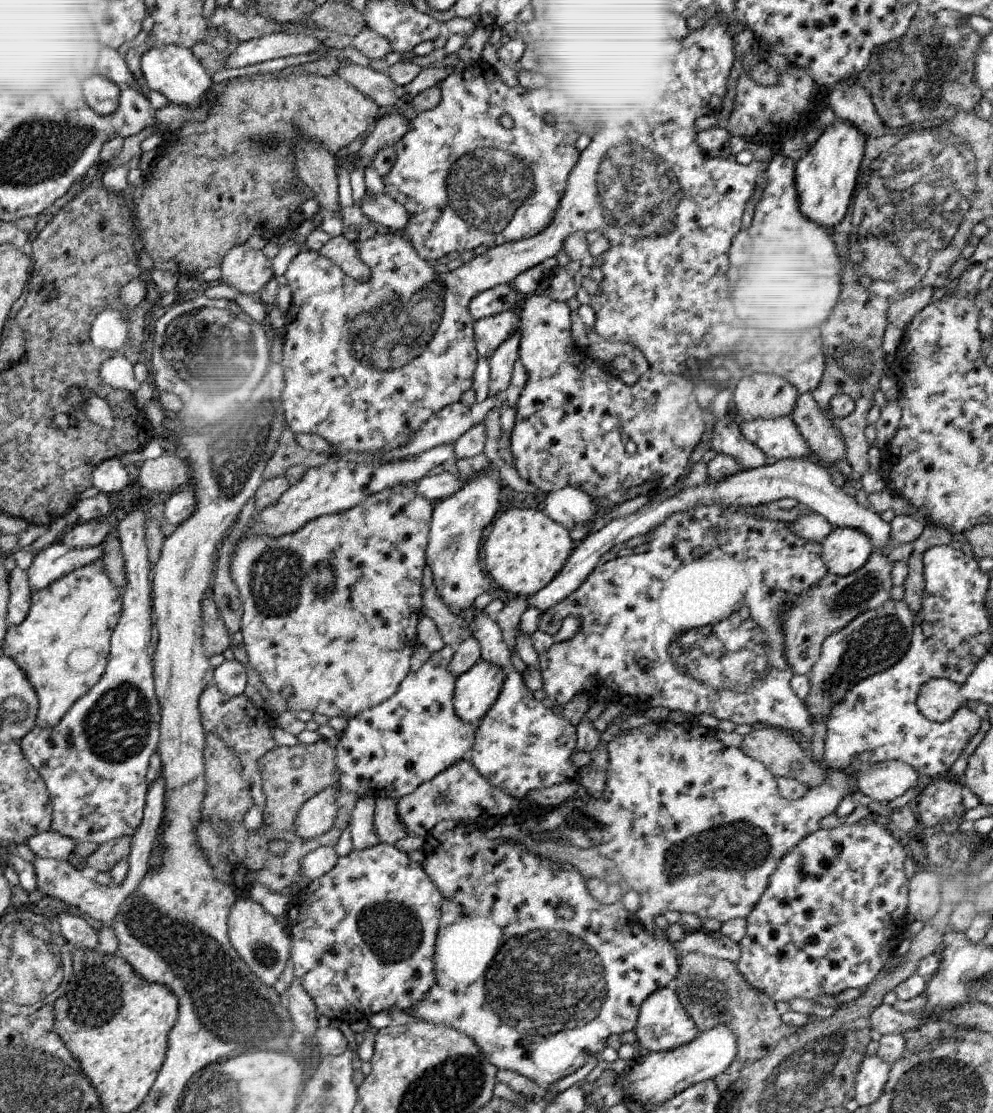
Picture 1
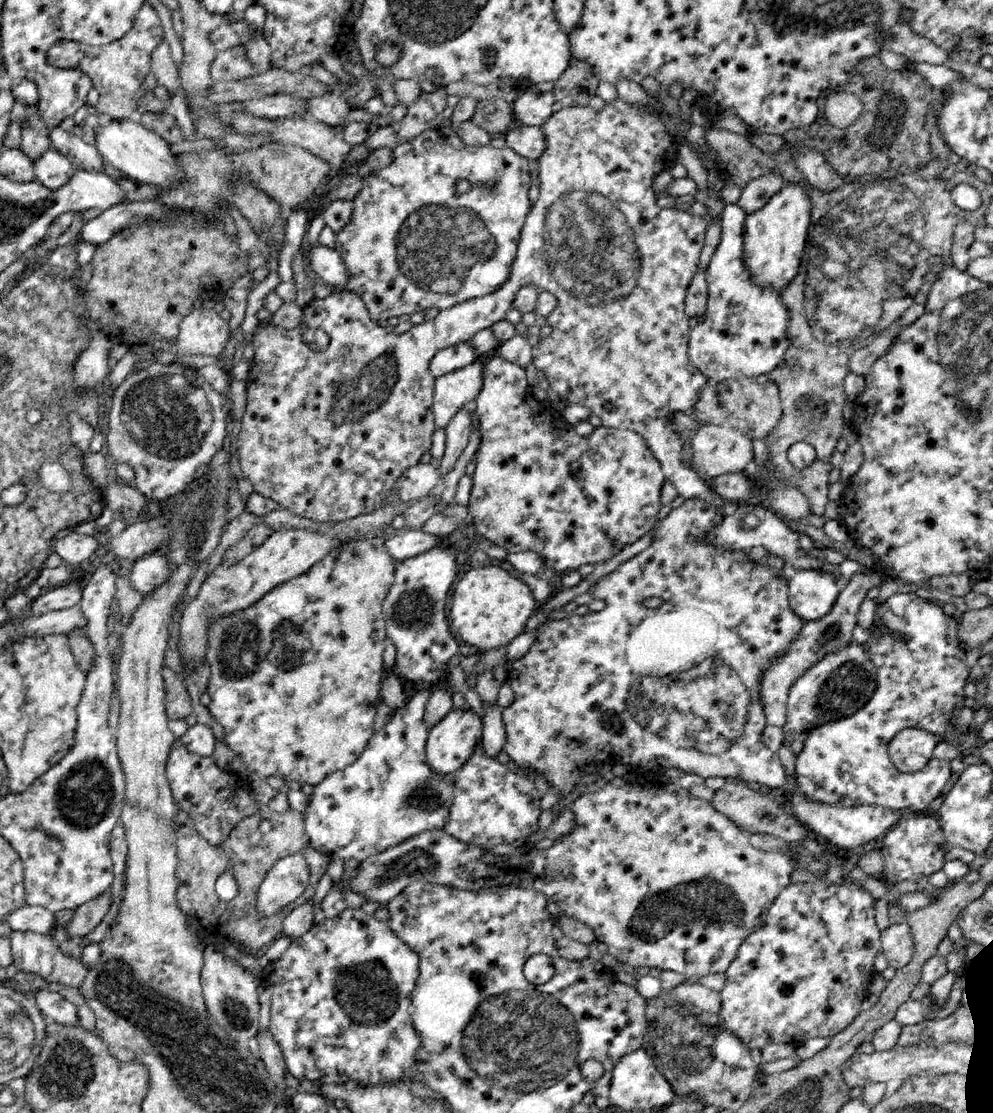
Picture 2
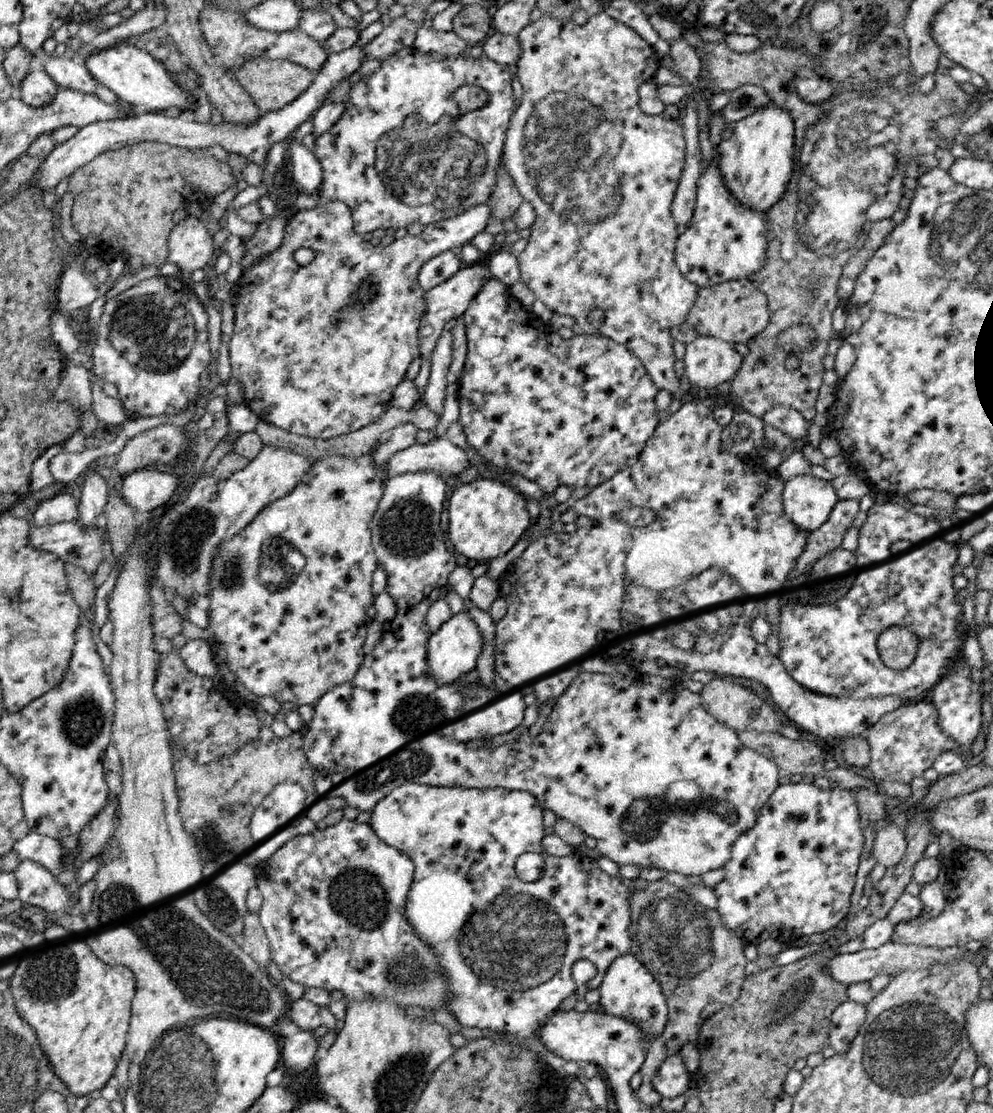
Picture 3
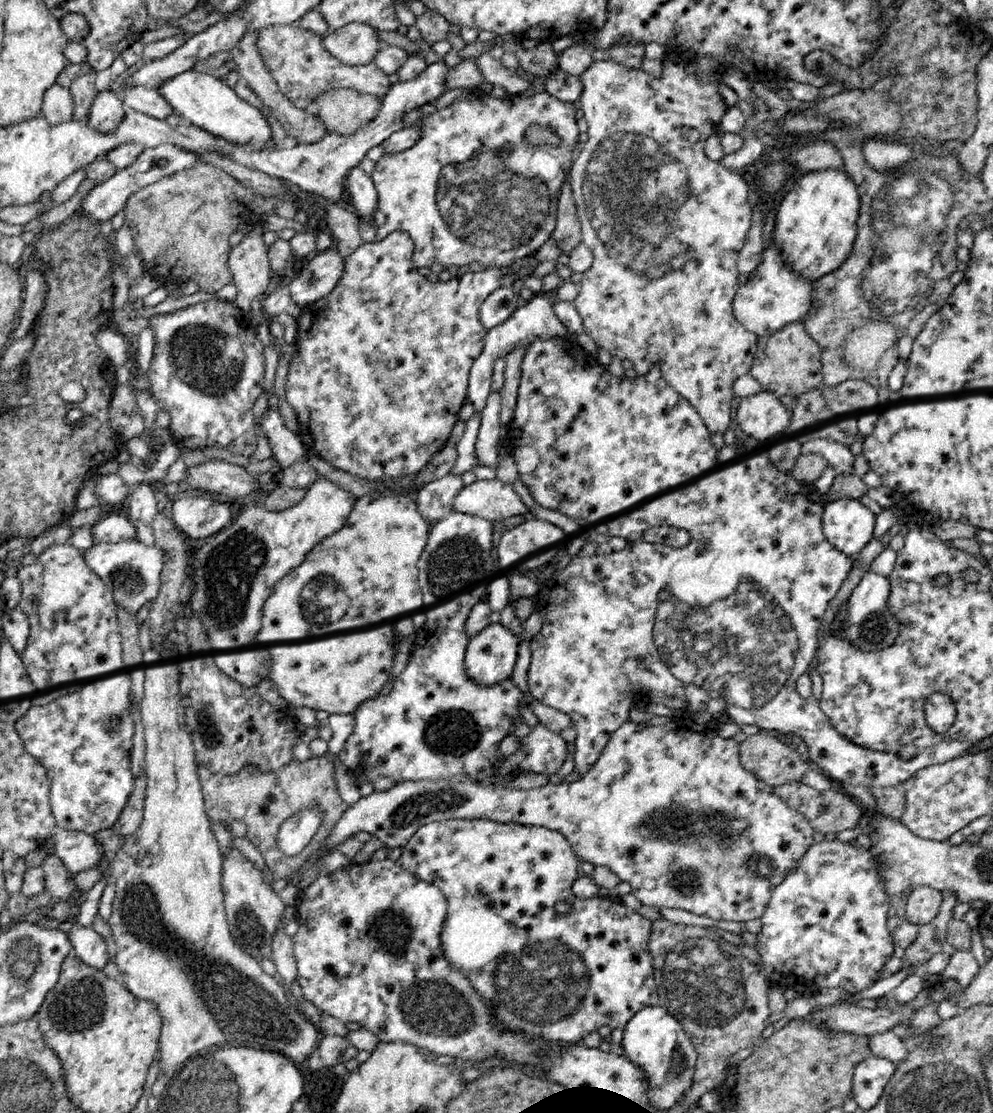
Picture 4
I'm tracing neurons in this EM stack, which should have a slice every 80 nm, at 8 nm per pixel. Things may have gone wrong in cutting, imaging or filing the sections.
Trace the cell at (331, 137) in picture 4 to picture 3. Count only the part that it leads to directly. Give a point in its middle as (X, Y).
(253, 141)

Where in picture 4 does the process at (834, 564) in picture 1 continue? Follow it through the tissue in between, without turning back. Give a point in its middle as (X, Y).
(849, 525)

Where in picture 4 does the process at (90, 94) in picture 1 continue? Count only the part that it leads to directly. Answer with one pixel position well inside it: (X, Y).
(107, 114)

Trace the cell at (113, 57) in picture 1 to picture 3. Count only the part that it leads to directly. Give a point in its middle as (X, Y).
(69, 73)

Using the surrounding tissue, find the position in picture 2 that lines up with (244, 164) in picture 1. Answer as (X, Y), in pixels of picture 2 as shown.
(197, 230)

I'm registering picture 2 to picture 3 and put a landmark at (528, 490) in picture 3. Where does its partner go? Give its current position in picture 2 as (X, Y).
(535, 575)

